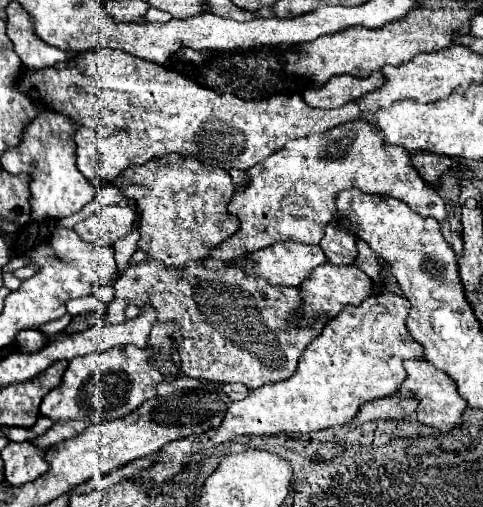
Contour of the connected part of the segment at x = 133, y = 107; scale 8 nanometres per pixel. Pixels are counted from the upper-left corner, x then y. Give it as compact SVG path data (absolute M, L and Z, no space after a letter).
M110 48L88 50L68 62L60 62L40 72L26 72L22 68L18 84L24 92L28 92L30 86L36 86L48 106L72 116L72 120L80 126L74 136L78 144L78 170L90 180L100 178L108 182L120 176L128 166L146 164L150 160L156 160L156 156L166 156L172 152L180 156L194 156L206 166L246 170L276 150L284 148L290 140L314 132L328 132L360 116L360 106L356 102L344 104L336 110L320 110L304 104L304 98L300 94L274 94L264 100L240 100L238 96L218 94L212 88L196 84L194 78L168 70L162 64Z

